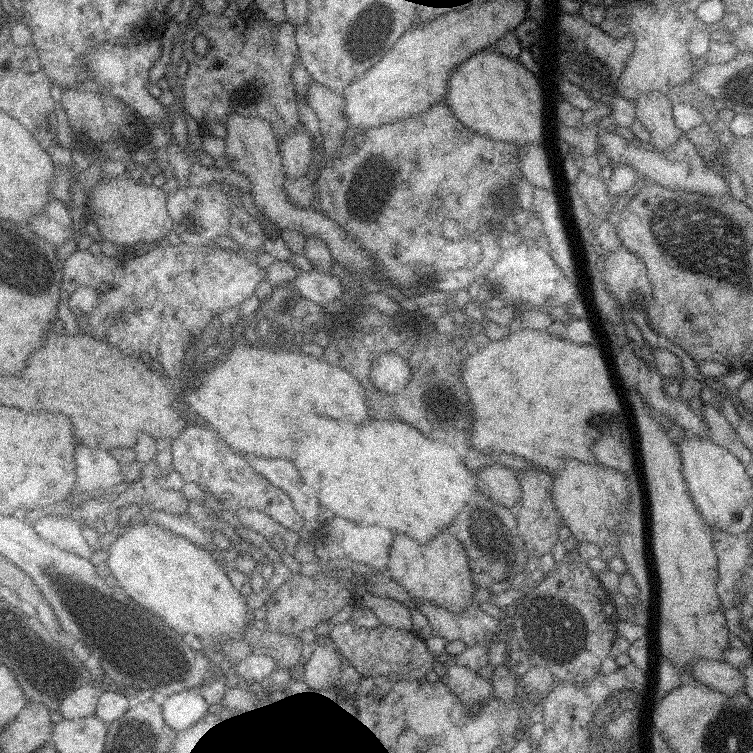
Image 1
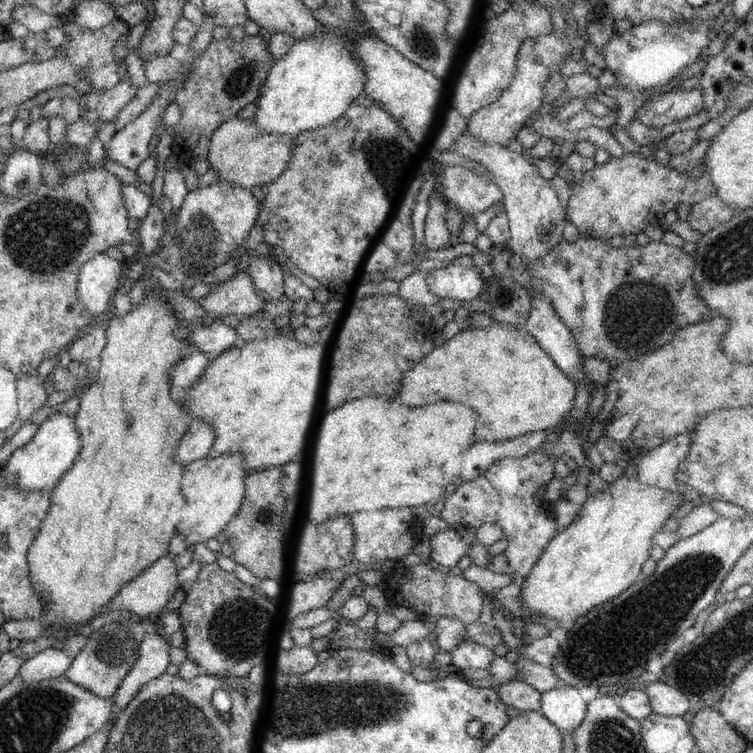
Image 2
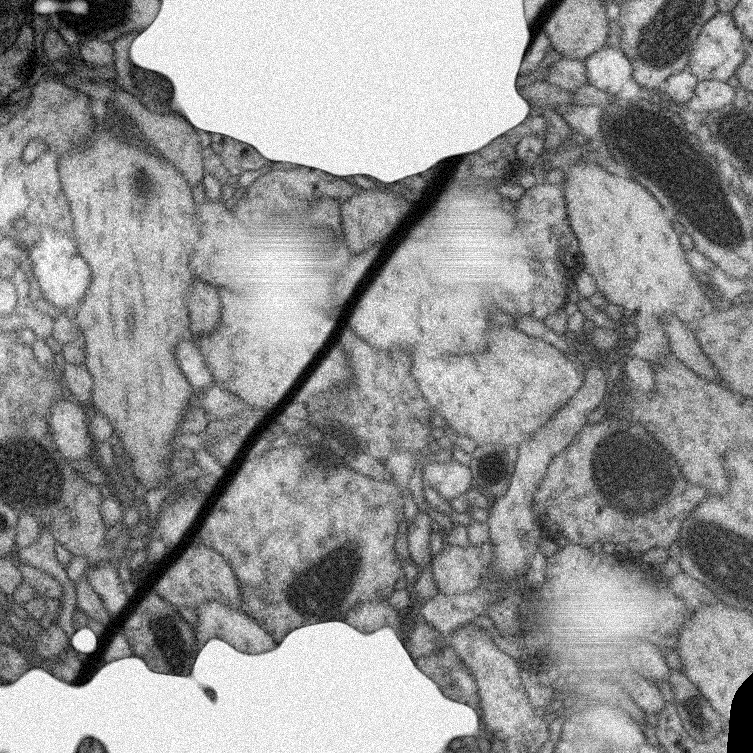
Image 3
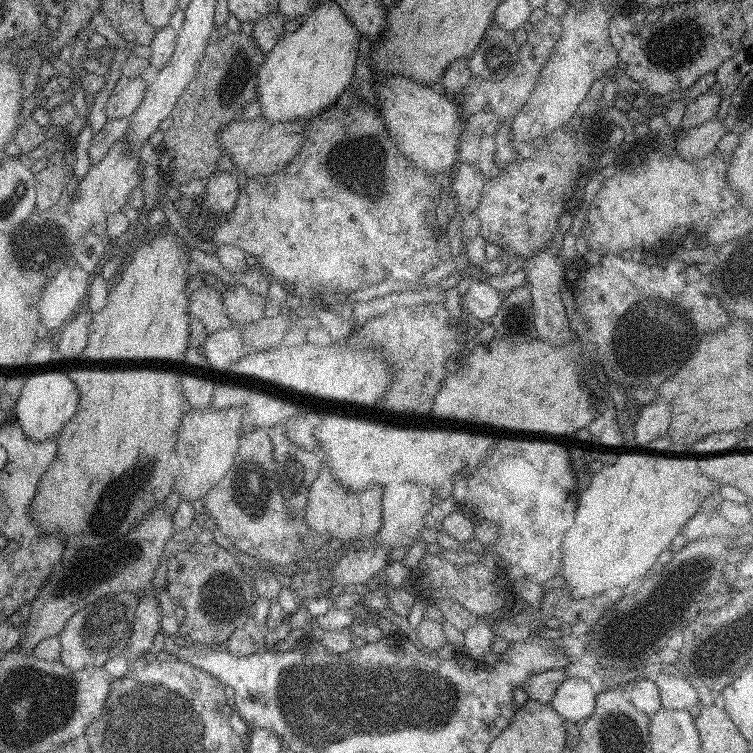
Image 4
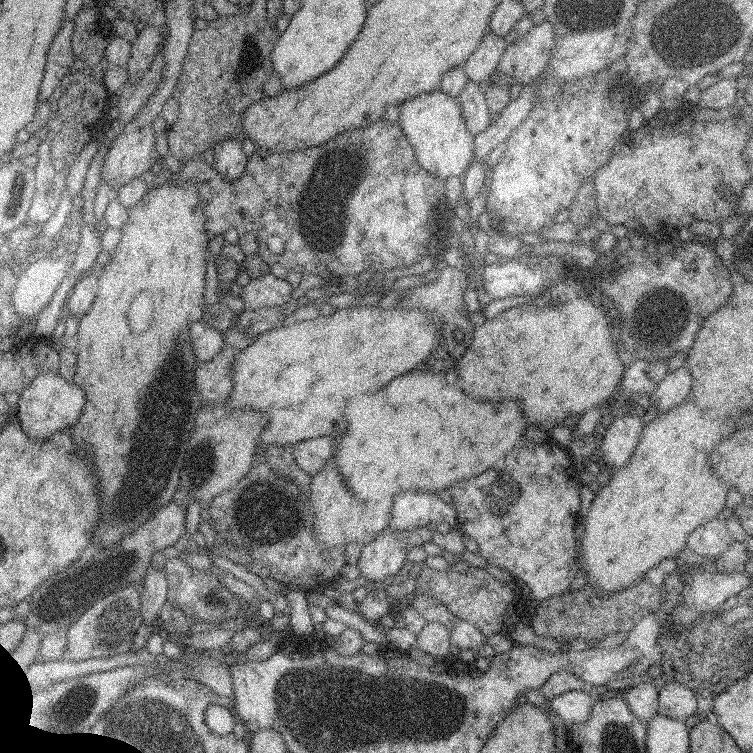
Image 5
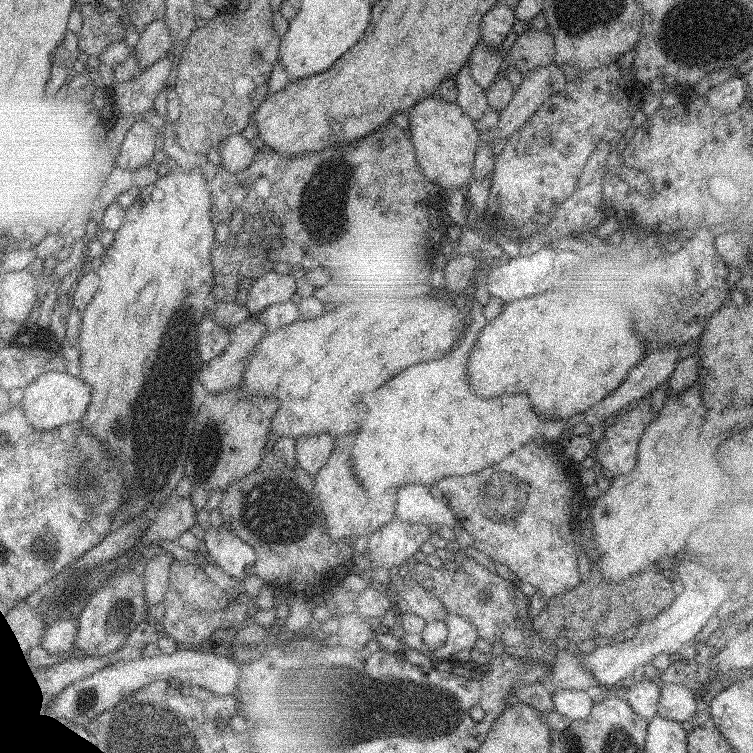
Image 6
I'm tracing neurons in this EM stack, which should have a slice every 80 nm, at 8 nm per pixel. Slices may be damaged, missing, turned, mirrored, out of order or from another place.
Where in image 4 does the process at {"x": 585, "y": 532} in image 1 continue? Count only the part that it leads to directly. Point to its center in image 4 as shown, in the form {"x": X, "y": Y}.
{"x": 208, "y": 440}

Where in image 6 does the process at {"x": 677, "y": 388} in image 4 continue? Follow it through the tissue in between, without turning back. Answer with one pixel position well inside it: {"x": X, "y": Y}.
{"x": 745, "y": 356}

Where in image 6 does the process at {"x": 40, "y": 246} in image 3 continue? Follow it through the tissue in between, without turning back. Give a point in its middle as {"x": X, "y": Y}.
{"x": 52, "y": 401}

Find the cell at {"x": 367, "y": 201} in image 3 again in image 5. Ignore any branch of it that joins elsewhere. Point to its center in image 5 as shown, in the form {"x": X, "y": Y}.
{"x": 340, "y": 520}

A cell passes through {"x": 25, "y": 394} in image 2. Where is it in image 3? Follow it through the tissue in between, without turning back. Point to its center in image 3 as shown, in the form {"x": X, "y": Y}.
{"x": 27, "y": 315}

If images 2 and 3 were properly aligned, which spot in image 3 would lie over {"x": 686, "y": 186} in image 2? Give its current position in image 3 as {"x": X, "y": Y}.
{"x": 657, "y": 609}

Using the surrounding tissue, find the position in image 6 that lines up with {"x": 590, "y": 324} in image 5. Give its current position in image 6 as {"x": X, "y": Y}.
{"x": 590, "y": 324}

